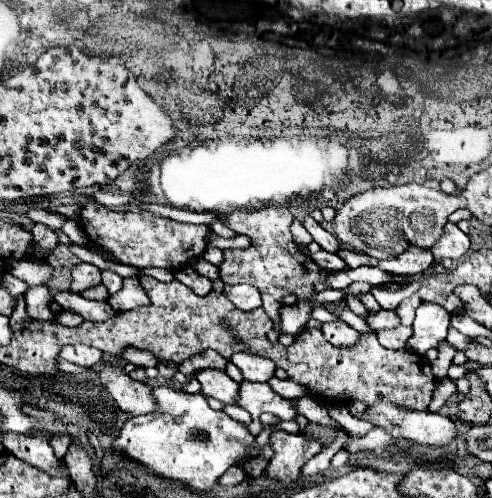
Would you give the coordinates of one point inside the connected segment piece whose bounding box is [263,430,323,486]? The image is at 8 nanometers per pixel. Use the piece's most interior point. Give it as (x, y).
(290, 451)

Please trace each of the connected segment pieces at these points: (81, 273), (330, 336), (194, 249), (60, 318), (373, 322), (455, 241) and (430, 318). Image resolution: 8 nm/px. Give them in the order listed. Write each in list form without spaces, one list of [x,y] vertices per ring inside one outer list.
[[[81,262],[81,264],[73,266],[71,274],[73,274],[73,282],[77,282],[77,292],[101,284],[101,270],[93,264]]]
[[[331,322],[323,324],[323,334],[333,346],[353,346],[359,340],[359,332],[347,326],[345,322]]]
[[[85,204],[79,216],[83,230],[93,246],[99,246],[123,264],[133,264],[139,268],[167,268],[177,270],[177,266],[189,264],[195,258],[203,256],[207,250],[207,236],[211,232],[209,226],[201,224],[185,224],[171,218],[161,218],[151,212],[115,212],[107,210],[101,204]]]
[[[63,310],[61,314],[57,314],[55,320],[59,324],[65,324],[65,326],[79,326],[83,322],[83,318],[77,312],[71,312],[71,310]]]
[[[379,310],[367,318],[367,324],[375,332],[379,332],[379,330],[387,330],[387,328],[397,328],[401,324],[401,320],[399,320],[397,312],[393,312],[393,310]]]
[[[447,222],[443,236],[435,242],[435,246],[431,248],[431,252],[433,252],[433,256],[435,256],[437,262],[441,262],[443,258],[461,260],[469,252],[469,248],[471,248],[469,236],[463,230],[459,230],[457,224]]]
[[[439,304],[419,306],[413,322],[413,336],[407,342],[407,350],[415,354],[425,354],[425,350],[437,348],[437,344],[447,338],[449,320],[451,314]]]

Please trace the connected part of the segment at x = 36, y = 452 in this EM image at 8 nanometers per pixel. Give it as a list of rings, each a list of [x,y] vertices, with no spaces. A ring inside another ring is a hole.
[[[5,432],[1,440],[3,440],[3,446],[7,452],[11,452],[13,456],[19,456],[21,460],[27,460],[27,464],[31,464],[35,468],[43,468],[45,472],[49,470],[51,474],[57,474],[59,468],[63,466],[63,462],[55,458],[49,442],[39,436]]]

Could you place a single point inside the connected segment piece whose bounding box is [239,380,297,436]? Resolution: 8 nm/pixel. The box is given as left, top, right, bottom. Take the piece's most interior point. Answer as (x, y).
(256, 398)

